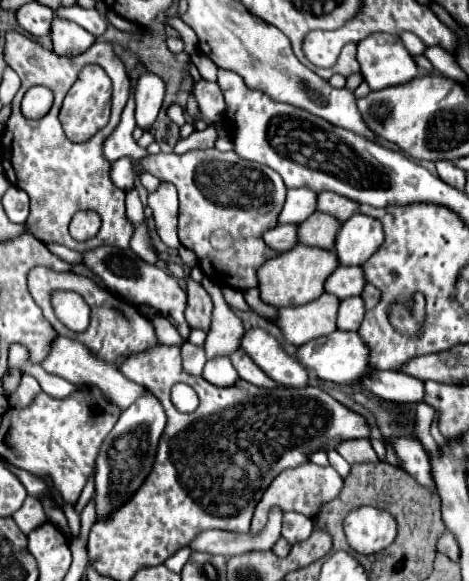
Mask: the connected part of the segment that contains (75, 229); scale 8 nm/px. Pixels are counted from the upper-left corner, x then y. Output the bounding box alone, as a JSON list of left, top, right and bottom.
[69,211,99,241]

